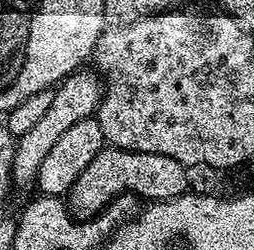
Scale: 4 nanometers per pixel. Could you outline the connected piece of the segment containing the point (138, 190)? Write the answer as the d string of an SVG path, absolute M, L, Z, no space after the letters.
M106 146L101 149L99 155L87 164L86 170L75 180L75 184L67 195L67 205L74 214L74 217L79 220L88 220L102 212L113 199L121 194L131 193L137 195L140 199L146 201L163 202L167 199L175 199L183 193L188 191L189 184L189 170L174 160L171 156L164 156L158 153L135 152L132 150L123 150L117 147Z

